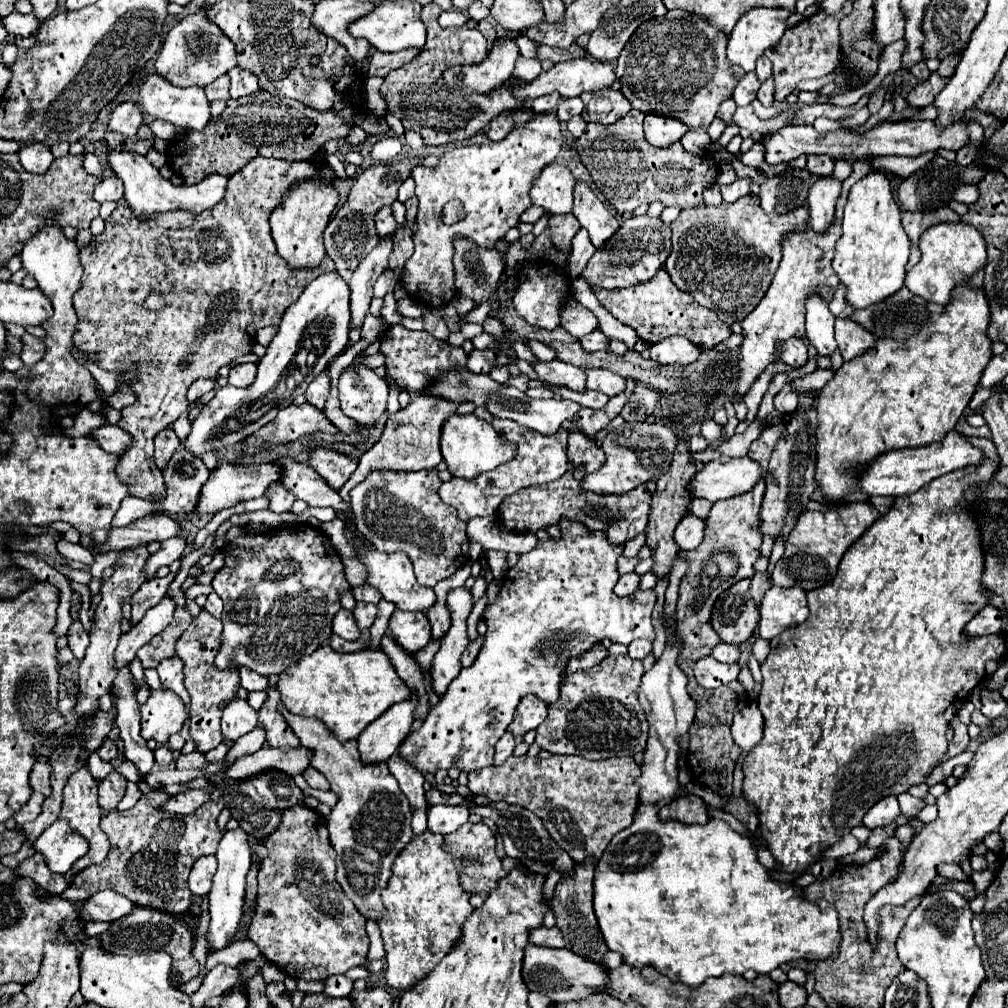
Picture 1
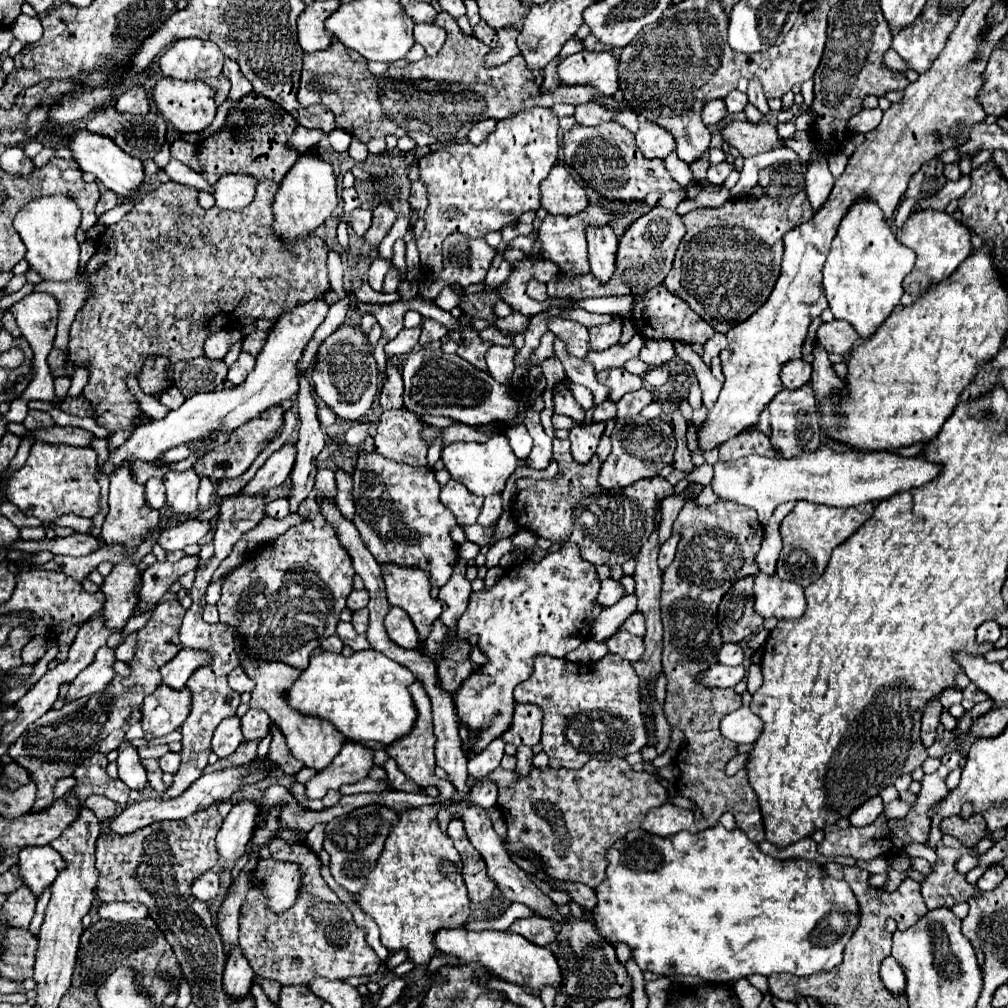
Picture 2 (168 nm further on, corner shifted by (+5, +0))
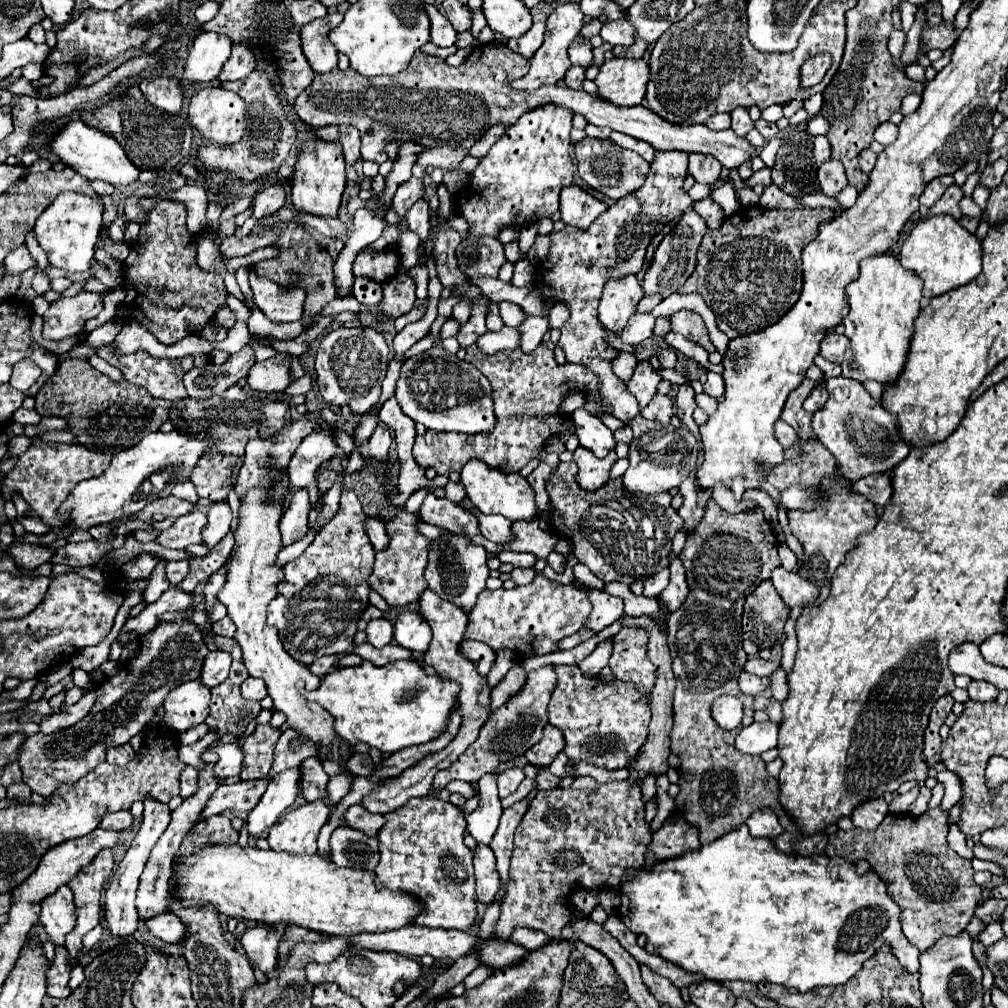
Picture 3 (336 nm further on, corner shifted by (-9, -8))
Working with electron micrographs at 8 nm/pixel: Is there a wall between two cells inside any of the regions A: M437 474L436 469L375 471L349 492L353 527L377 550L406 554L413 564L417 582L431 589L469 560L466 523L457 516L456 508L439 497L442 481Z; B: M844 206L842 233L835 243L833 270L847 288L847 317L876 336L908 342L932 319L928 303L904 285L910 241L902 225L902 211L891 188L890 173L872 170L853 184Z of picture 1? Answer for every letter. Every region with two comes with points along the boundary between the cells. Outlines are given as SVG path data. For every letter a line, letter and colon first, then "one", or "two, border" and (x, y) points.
A: one
B: two, border (903, 285), (867, 307), (849, 308)

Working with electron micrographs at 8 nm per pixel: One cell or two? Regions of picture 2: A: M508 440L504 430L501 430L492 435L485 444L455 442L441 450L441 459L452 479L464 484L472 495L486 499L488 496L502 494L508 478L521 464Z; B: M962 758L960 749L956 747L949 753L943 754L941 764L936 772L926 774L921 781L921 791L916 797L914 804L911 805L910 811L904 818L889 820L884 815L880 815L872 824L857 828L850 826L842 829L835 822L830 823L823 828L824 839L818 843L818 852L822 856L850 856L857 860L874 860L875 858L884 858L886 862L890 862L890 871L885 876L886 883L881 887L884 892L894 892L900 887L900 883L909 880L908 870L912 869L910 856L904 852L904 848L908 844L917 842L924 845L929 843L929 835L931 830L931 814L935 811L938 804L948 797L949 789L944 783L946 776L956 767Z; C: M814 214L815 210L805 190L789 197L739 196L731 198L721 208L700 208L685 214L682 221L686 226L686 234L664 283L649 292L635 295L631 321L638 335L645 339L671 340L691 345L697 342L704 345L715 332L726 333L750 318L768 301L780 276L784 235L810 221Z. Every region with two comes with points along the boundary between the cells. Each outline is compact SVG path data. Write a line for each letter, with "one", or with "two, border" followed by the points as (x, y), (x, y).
A: one
B: one
C: two, border (662, 285), (683, 299), (715, 331)

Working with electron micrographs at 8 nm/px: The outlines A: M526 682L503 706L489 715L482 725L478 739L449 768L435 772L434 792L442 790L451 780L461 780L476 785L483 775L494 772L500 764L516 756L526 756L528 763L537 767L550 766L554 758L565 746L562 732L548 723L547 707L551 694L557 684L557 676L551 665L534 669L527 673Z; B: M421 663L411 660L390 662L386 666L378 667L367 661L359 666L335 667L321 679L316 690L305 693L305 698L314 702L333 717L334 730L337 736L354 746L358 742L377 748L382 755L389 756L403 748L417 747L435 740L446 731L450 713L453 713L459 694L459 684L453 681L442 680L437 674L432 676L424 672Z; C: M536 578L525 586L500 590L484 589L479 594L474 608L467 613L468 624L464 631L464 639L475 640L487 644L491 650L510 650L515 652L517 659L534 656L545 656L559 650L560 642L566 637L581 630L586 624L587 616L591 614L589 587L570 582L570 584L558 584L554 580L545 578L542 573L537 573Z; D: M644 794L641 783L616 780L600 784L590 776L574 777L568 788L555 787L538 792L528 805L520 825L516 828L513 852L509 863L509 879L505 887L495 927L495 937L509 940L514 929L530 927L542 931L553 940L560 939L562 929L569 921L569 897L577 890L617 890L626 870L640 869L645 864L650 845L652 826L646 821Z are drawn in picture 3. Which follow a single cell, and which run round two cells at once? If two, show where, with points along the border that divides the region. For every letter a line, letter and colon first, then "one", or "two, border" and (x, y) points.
A: two, border (547, 722), (542, 729), (542, 735), (539, 740), (525, 754)
B: one
C: one
D: one

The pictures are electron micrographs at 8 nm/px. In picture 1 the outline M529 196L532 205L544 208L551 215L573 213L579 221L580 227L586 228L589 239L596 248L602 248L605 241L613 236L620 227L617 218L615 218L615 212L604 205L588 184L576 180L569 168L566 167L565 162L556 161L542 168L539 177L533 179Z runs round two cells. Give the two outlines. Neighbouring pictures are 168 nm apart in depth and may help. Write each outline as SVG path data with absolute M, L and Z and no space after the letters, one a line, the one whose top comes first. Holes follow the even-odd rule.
M565 162L545 166L529 189L532 205L544 208L551 215L572 213L575 183L576 178Z
M576 180L572 213L580 227L586 228L596 248L602 248L605 241L620 227L615 212L607 208L583 181Z

